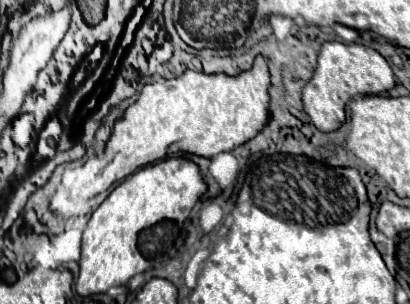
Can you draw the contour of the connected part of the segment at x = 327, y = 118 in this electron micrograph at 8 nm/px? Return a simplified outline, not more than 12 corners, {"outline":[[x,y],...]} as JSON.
{"outline":[[324,42],[304,112],[322,132],[358,94],[394,88],[386,58],[362,44]]}

